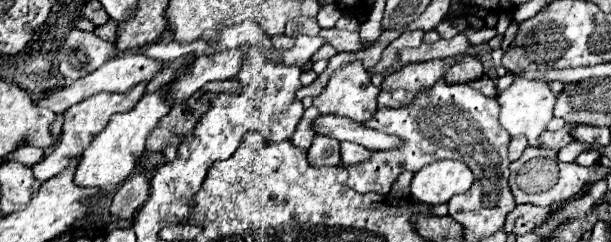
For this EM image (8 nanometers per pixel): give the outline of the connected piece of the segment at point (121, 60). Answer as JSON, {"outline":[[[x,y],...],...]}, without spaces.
{"outline":[[[122,52],[122,54],[118,54],[116,58],[108,60],[108,64],[102,64],[96,72],[90,72],[88,76],[72,82],[70,86],[64,86],[62,90],[58,90],[58,92],[54,92],[54,94],[50,94],[50,96],[46,96],[46,98],[40,98],[36,104],[52,110],[54,114],[62,114],[62,112],[66,112],[70,106],[74,106],[74,104],[78,104],[78,102],[82,102],[82,100],[98,94],[98,92],[126,92],[126,90],[134,88],[134,86],[140,84],[140,82],[150,82],[152,76],[154,76],[156,72],[160,72],[160,68],[162,68],[162,62],[150,60],[150,58],[146,58],[144,54]]]}

